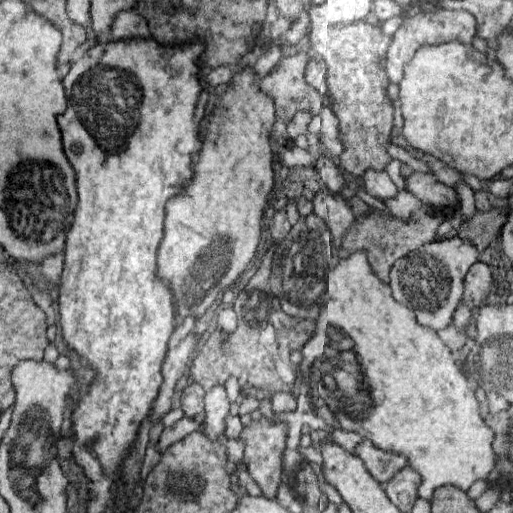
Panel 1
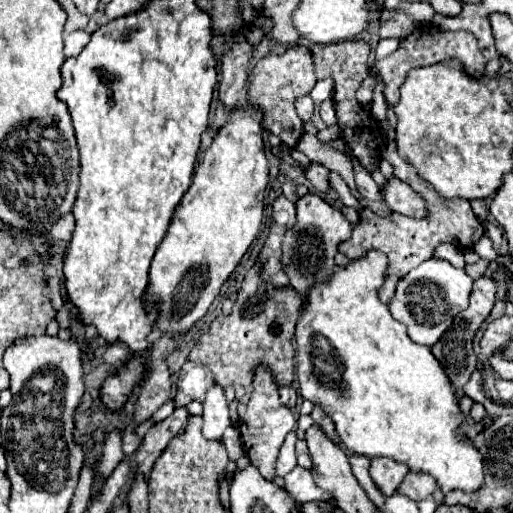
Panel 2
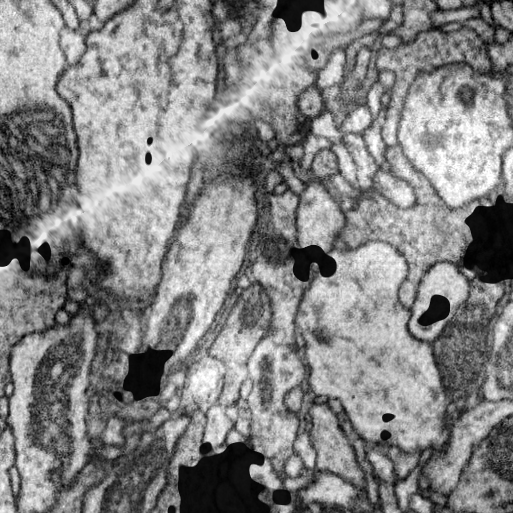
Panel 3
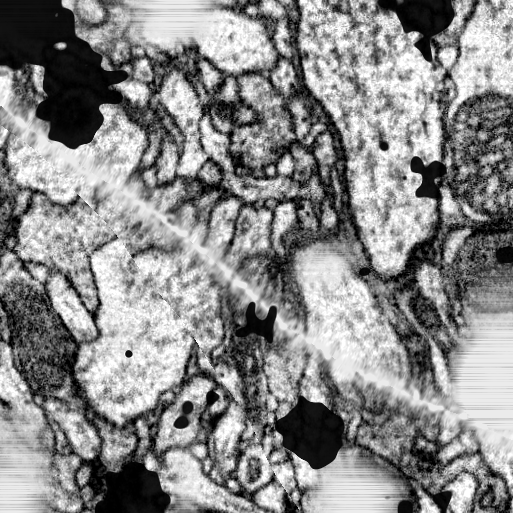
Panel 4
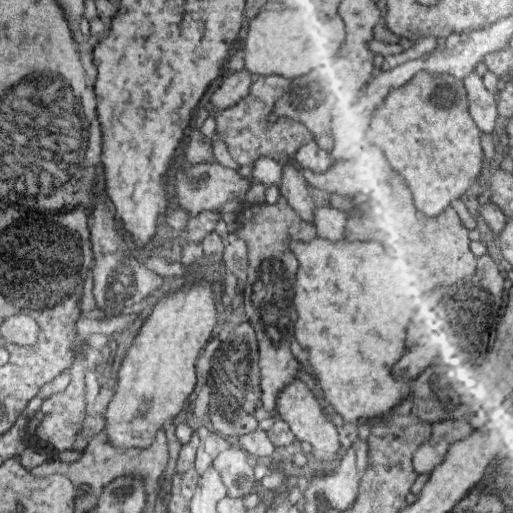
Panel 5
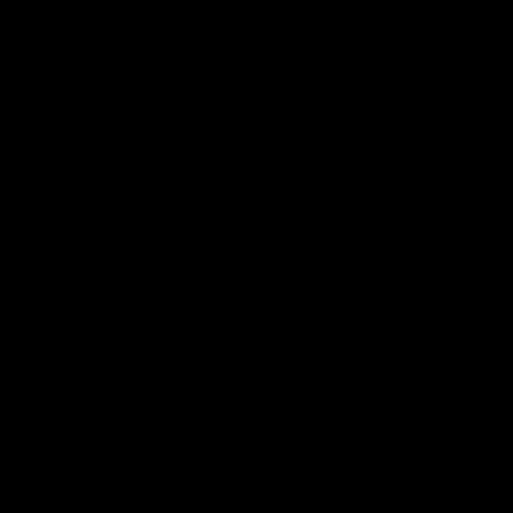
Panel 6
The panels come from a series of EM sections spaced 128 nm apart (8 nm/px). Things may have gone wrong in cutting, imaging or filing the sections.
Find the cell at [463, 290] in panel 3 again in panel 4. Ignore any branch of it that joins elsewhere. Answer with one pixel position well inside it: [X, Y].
[65, 302]

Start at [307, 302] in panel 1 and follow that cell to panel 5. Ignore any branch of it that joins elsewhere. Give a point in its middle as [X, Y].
[292, 188]

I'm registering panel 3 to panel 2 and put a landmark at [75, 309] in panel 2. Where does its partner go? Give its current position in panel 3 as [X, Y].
[81, 304]

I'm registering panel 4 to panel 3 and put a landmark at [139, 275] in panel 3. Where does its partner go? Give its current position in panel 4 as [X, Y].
[394, 294]

